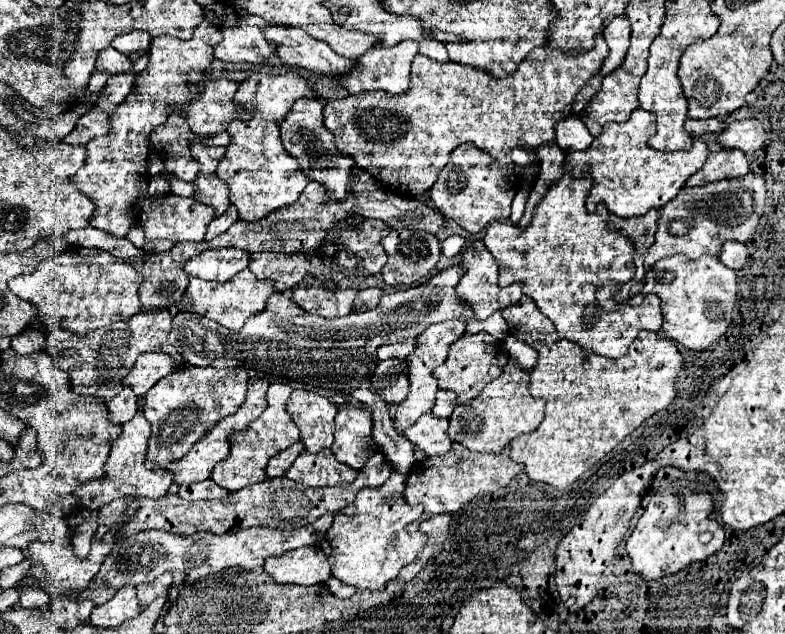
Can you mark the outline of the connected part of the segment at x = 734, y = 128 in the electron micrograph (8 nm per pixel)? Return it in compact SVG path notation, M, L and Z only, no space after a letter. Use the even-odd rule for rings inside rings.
M757 118L731 122L719 134L719 142L723 148L739 148L743 152L755 152L765 142L765 130Z

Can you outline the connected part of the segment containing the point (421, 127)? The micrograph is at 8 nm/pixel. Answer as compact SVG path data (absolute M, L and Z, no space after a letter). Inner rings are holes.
M595 36L595 48L591 52L579 52L579 56L567 56L567 52L555 52L555 48L533 48L519 68L507 76L495 80L489 72L467 68L455 62L435 62L425 56L415 56L411 66L411 88L399 96L391 96L383 90L359 92L347 98L331 100L325 104L325 128L335 136L337 150L355 158L359 168L365 168L385 188L393 188L407 196L423 194L437 180L439 170L447 164L453 148L465 142L473 142L477 148L491 152L493 156L511 154L513 162L521 168L531 168L531 156L537 154L541 144L555 140L555 124L573 114L573 100L583 90L587 80L599 72L607 58L607 44L601 36Z

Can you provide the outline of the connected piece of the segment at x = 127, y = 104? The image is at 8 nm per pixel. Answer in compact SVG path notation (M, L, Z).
M203 18L191 40L179 40L175 36L159 36L151 42L149 64L143 74L135 80L137 88L123 100L123 104L111 114L111 132L103 138L95 138L87 144L87 162L75 174L75 184L91 200L95 200L95 212L91 216L91 226L105 230L115 236L127 236L129 226L137 220L149 176L147 176L147 156L149 146L145 136L153 132L159 124L167 120L167 110L175 104L185 104L189 100L187 82L203 84L203 72L209 70L213 60L213 46L223 40L219 26Z

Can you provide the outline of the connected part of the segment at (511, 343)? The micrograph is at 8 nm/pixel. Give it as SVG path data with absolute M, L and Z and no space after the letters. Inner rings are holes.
M507 336L505 338L505 346L507 346L507 352L511 356L511 360L523 368L525 372L531 372L537 364L537 352L529 346L529 344L523 344L523 340L515 338L515 336Z

